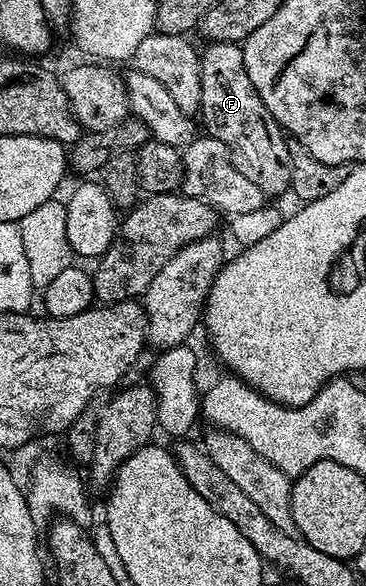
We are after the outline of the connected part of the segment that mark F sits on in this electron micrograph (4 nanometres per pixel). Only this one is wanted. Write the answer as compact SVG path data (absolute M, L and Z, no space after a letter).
M209 42L206 45L206 50L203 49L199 54L199 80L201 81L201 109L199 111L199 118L202 118L205 121L205 126L207 129L208 137L214 138L215 140L223 140L223 144L227 144L227 148L229 149L229 155L231 156L231 164L235 164L235 168L239 168L239 172L243 172L243 176L247 176L247 180L251 180L251 184L255 184L255 188L259 188L262 192L265 193L266 196L273 196L273 194L281 194L286 193L289 190L289 181L291 180L291 156L289 155L289 142L287 141L286 135L283 133L281 125L273 119L271 116L271 112L267 112L267 108L263 104L263 100L259 100L259 92L255 92L255 88L251 84L251 76L247 76L247 68L243 64L243 52L241 51L241 46L236 42Z

